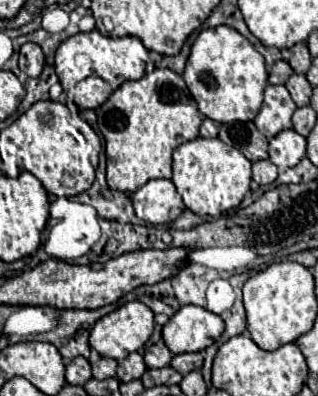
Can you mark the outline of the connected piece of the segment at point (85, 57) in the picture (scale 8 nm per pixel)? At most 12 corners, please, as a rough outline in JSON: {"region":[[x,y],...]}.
{"region":[[78,33],[60,43],[56,75],[70,101],[96,109],[142,79],[138,37]]}

